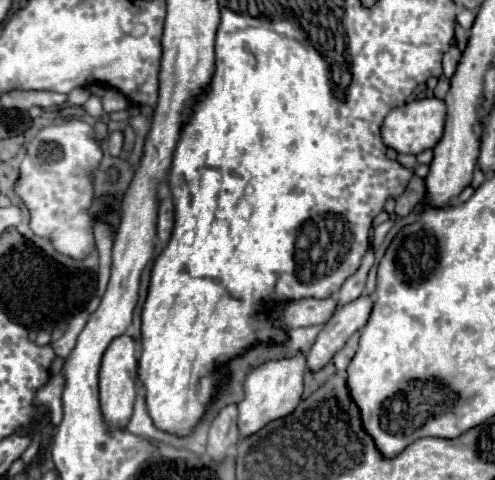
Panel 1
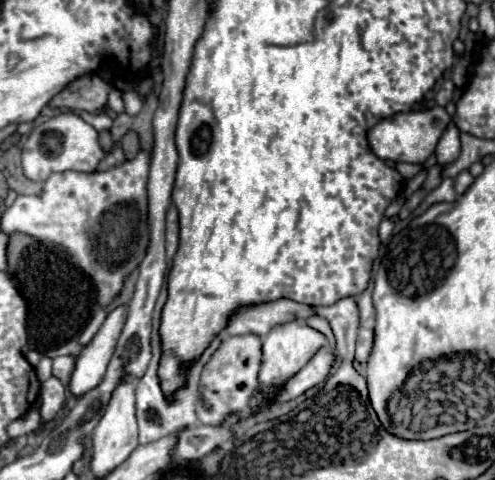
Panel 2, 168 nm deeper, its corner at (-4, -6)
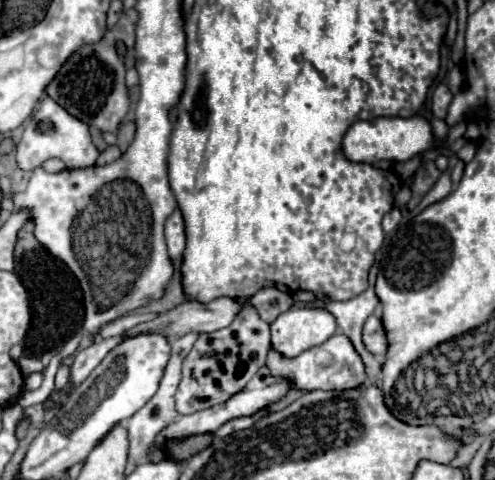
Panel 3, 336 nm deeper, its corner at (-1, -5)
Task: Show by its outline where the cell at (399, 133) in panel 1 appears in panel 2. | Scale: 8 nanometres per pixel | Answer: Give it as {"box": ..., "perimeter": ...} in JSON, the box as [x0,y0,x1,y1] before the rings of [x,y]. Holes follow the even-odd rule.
{"box":[367,106,451,164],"perimeter":[[[435,106],[431,110],[421,112],[407,112],[407,114],[395,114],[391,118],[383,118],[373,126],[367,134],[369,148],[375,156],[381,160],[393,160],[393,162],[411,162],[411,164],[423,164],[435,150],[439,138],[443,136],[445,128],[449,126],[451,116],[443,106]]]}

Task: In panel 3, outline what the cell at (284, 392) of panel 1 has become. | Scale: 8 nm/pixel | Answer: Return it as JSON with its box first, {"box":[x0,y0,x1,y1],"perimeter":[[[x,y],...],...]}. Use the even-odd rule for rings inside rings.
{"box":[270,305,336,359],"perimeter":[[[296,305],[270,325],[270,333],[272,349],[292,359],[328,341],[336,333],[336,321],[326,309]]]}

